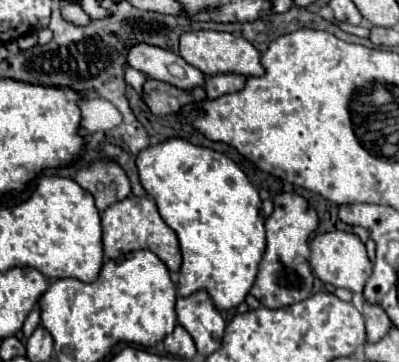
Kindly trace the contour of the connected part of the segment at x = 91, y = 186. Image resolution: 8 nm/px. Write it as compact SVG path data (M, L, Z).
M95 159L89 167L79 169L75 181L95 197L95 207L99 211L131 195L131 183L125 171L107 159Z

